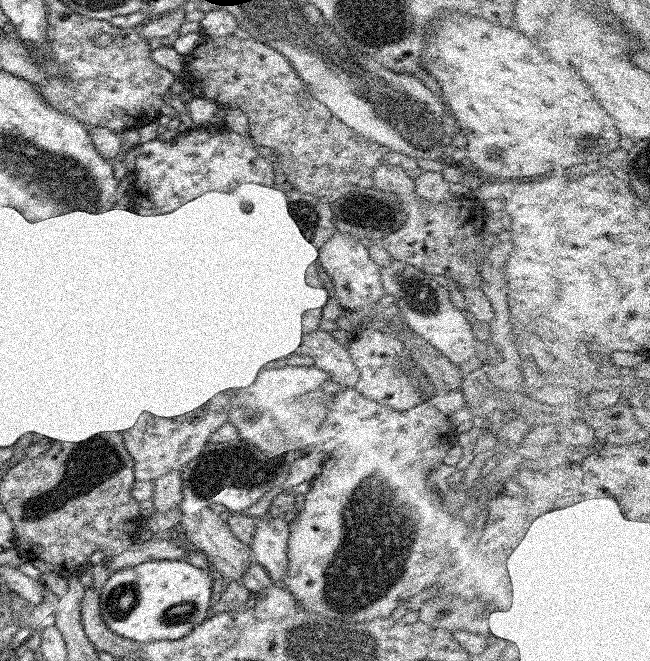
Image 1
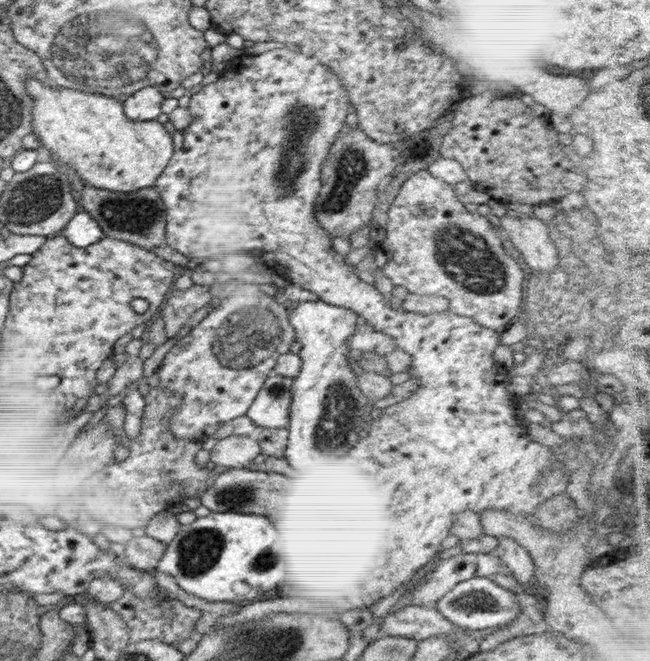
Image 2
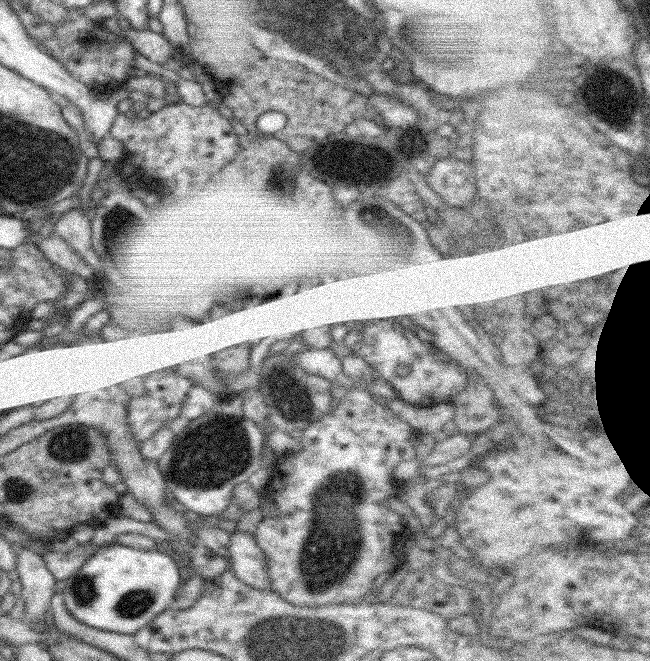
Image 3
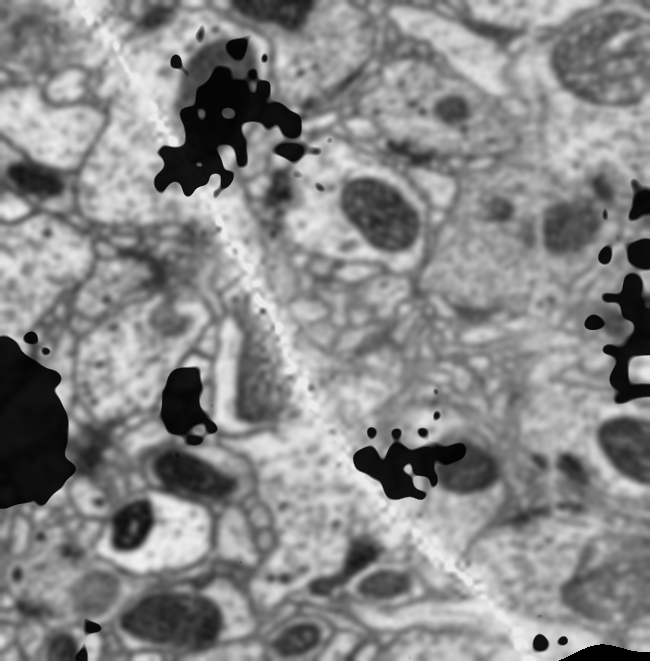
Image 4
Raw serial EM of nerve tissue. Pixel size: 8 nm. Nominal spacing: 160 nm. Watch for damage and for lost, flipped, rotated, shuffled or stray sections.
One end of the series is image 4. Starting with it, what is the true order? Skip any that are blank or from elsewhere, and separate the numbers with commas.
4, 2, 1, 3

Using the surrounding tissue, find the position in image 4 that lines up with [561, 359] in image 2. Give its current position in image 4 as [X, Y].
[474, 320]

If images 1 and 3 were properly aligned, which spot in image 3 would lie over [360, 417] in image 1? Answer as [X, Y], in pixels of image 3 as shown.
[352, 407]

